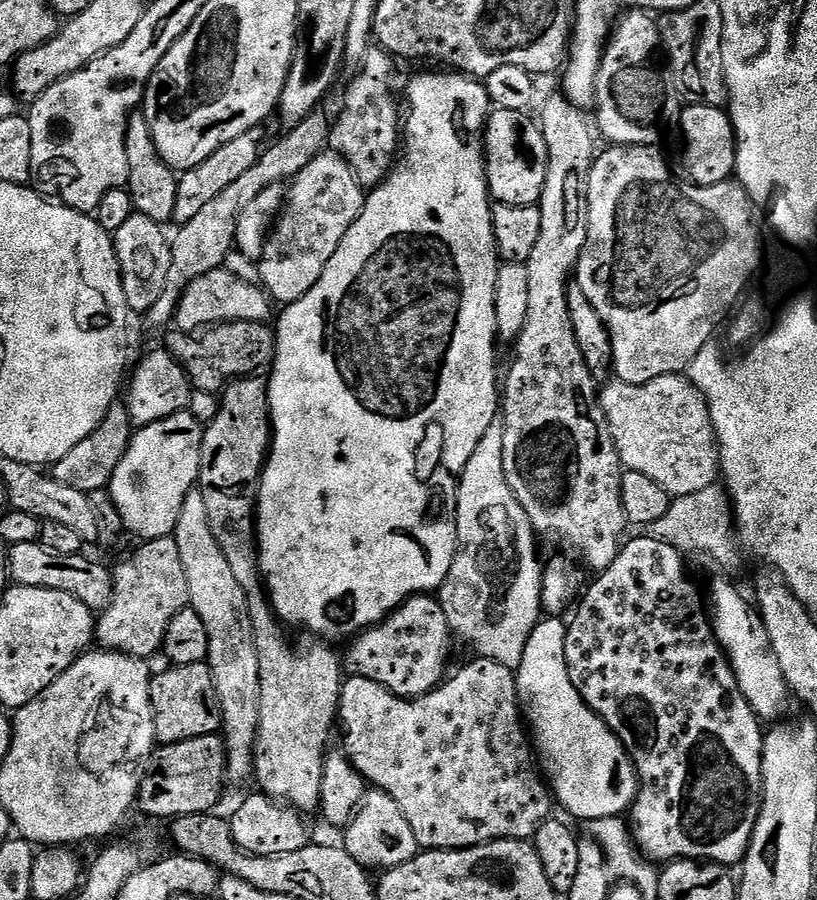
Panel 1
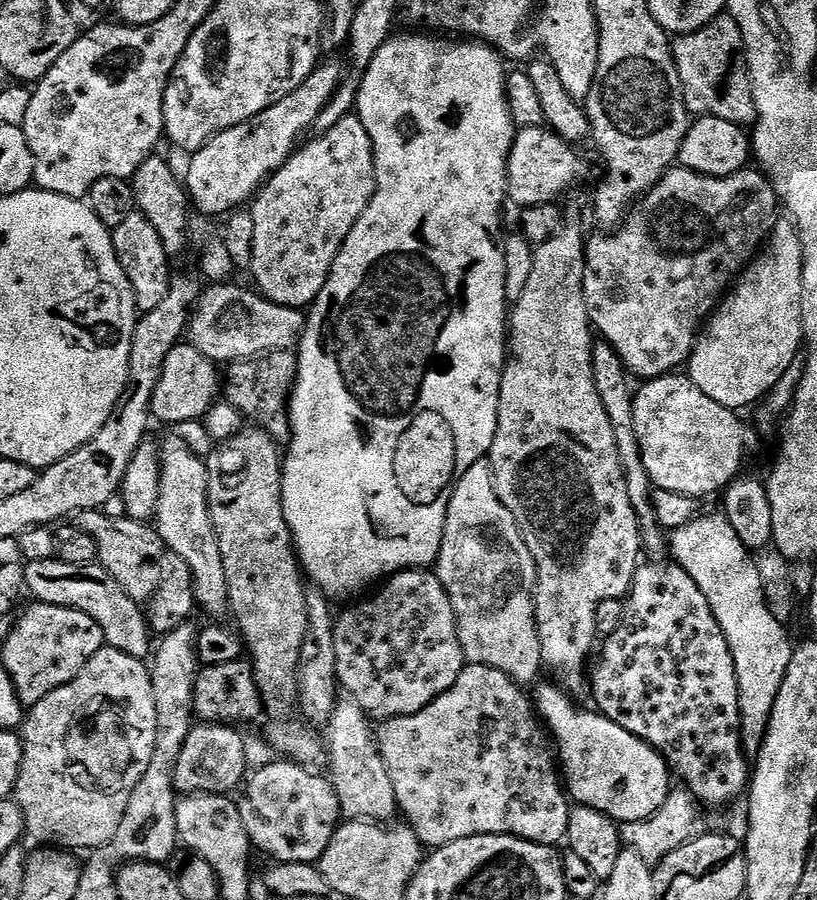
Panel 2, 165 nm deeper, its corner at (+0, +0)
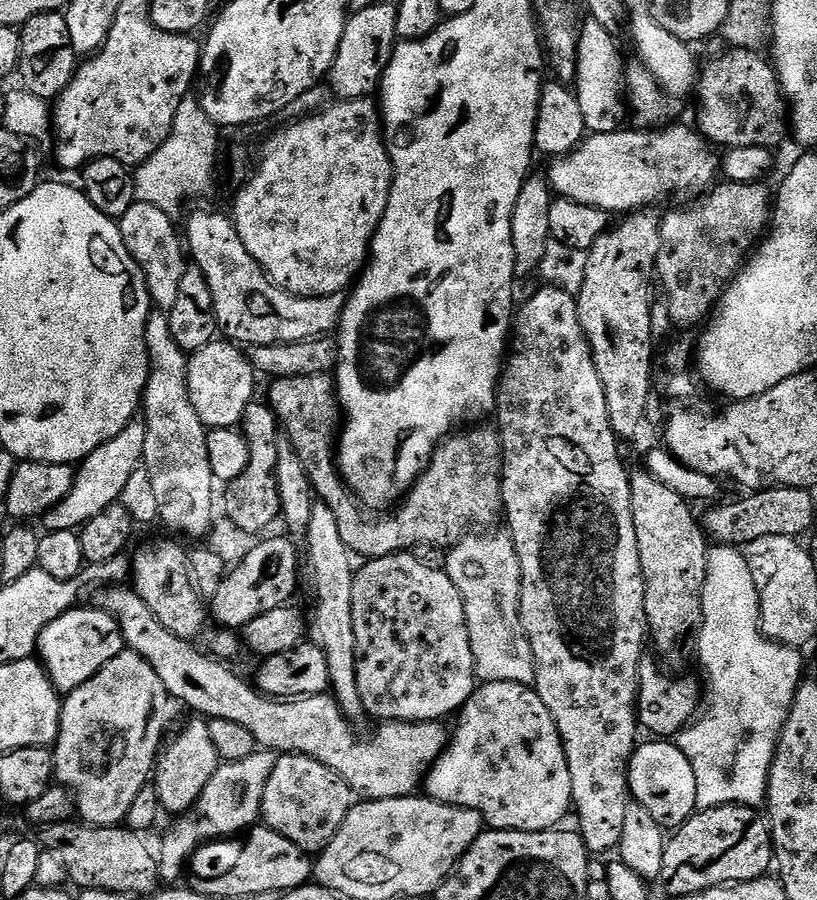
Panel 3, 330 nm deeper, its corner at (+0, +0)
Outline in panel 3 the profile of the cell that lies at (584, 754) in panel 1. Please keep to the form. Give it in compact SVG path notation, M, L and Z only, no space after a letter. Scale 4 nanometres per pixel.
M656 738L653 744L641 743L628 759L628 790L633 801L649 811L661 825L679 826L692 815L697 807L694 772L686 756L675 746Z

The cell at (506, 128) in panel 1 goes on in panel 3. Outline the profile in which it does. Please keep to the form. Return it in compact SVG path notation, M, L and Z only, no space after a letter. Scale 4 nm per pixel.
M675 124L659 130L617 130L585 135L572 152L551 161L546 171L548 187L557 197L601 208L609 214L647 209L655 200L666 199L671 192L699 193L717 179L717 157L712 157L709 141L695 127Z

